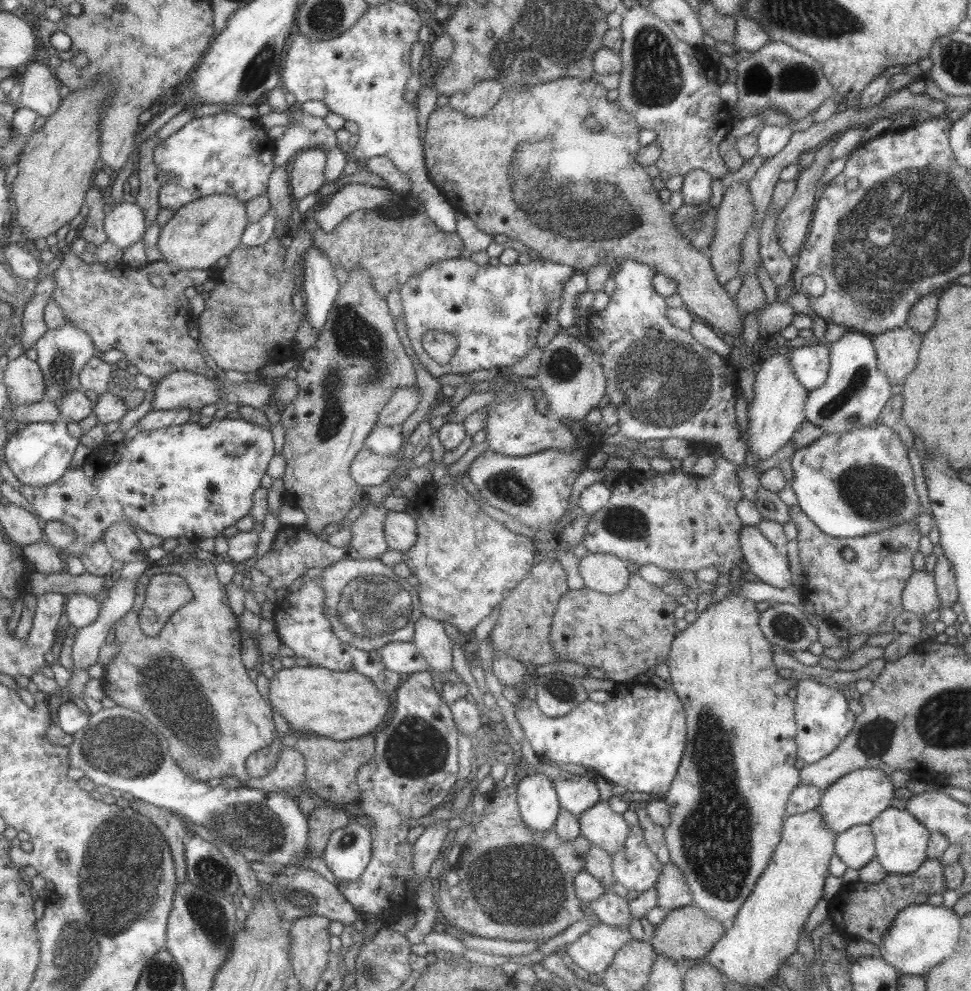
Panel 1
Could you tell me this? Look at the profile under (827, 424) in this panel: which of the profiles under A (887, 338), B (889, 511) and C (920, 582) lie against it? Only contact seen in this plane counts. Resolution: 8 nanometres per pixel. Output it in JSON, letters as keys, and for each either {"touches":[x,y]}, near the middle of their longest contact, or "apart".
{"A":{"touches":[876,364]},"B":{"touches":[849,430]},"C":"apart"}

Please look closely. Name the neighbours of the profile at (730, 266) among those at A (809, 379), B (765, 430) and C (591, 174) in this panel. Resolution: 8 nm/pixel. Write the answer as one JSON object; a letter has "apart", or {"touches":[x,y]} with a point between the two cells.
{"A":"apart","B":"apart","C":{"touches":[714,274]}}

